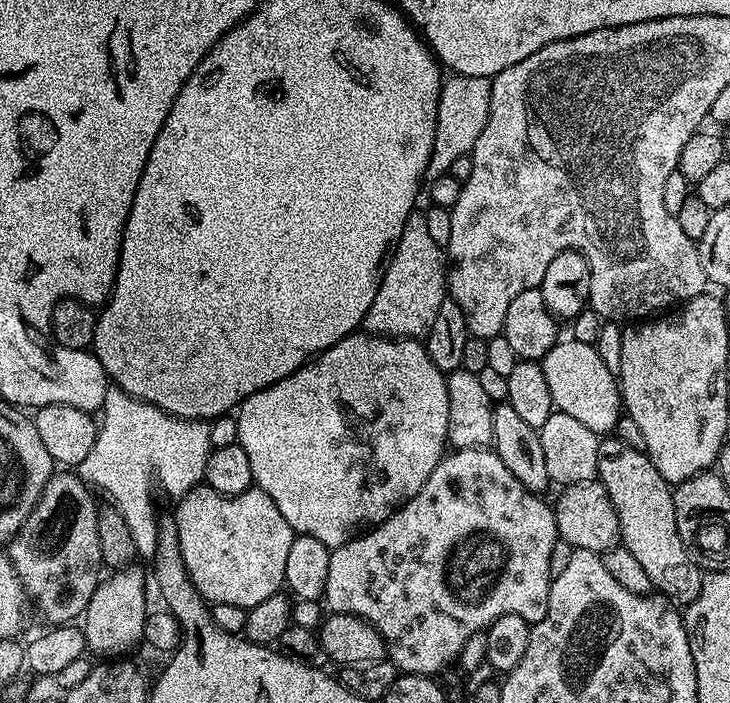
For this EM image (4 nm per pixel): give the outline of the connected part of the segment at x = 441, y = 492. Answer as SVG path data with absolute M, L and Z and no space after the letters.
M491 447L457 448L449 451L444 459L434 466L434 474L426 478L422 490L414 494L392 515L365 531L347 540L341 548L332 549L330 558L330 574L326 574L326 590L322 597L323 603L334 612L349 612L361 616L366 622L375 626L384 639L384 650L387 659L396 665L401 673L413 672L419 676L432 676L440 672L448 663L455 661L460 655L462 646L466 646L466 638L483 632L495 620L502 618L502 614L518 614L518 618L525 620L529 626L542 622L546 618L548 609L548 595L552 585L552 571L550 570L550 554L554 550L558 539L555 510L551 503L544 501L543 495L526 490L510 470L498 458L498 454Z

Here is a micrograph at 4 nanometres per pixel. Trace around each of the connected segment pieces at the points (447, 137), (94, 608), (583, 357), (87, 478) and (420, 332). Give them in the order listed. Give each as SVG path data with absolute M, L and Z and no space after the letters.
M452 74L441 83L434 146L426 173L429 181L439 176L449 175L451 163L457 158L471 153L474 142L478 142L478 134L482 134L488 121L491 89L491 79L474 78L473 76Z
M136 566L117 569L112 577L101 581L87 604L87 610L82 617L85 647L90 652L102 655L102 658L128 654L143 639L147 613L143 574Z
M571 338L565 340L557 341L557 344L547 352L540 362L543 373L546 374L547 385L550 387L552 403L557 411L564 412L577 419L590 430L594 430L597 435L604 436L606 432L611 433L622 415L622 401L617 377L602 361L595 345L580 343Z
M109 387L98 420L94 446L82 458L78 475L93 489L104 491L109 505L126 518L137 557L155 557L158 546L158 511L152 501L152 483L157 480L164 492L179 498L203 481L208 453L213 449L210 430L203 420L184 420L158 406Z
M414 210L406 220L402 230L402 238L392 253L388 265L381 275L378 294L367 311L363 327L371 335L387 336L393 339L423 339L427 337L430 327L434 324L435 315L442 306L447 295L447 265L443 247L434 241L427 229L424 212Z

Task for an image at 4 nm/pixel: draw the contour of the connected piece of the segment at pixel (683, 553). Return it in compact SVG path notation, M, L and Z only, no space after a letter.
M621 447L620 452L612 452L601 455L600 470L598 479L604 484L606 494L609 495L610 502L613 503L614 510L617 511L618 526L620 527L620 537L622 546L634 554L634 558L646 570L650 577L653 589L661 596L667 596L673 602L691 602L698 598L700 587L704 581L702 569L695 559L684 547L682 538L678 534L678 522L674 518L674 498L673 489L664 481L662 474L654 470L650 458L639 448Z

